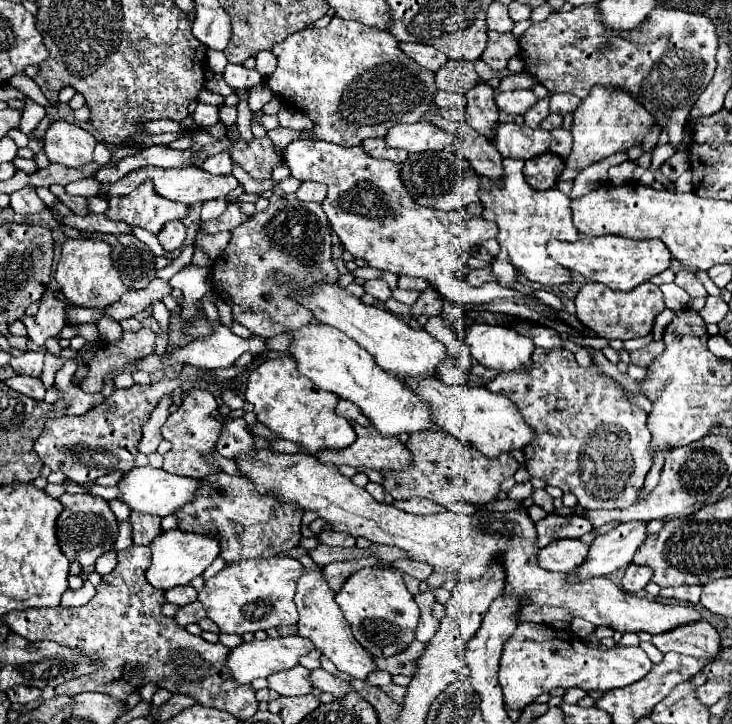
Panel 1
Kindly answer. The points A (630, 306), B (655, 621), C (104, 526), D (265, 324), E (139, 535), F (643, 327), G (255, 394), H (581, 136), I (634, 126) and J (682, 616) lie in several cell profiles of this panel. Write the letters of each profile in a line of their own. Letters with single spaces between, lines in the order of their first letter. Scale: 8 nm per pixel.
A F
B J
C
D
E
G
H I

